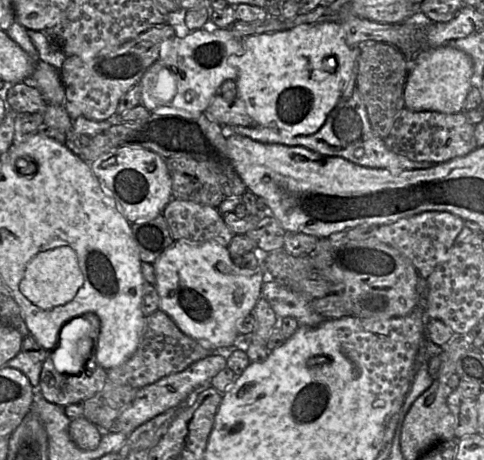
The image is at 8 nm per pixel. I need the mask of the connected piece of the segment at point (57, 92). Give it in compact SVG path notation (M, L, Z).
M42 61L37 62L31 77L23 82L37 88L48 104L64 106L65 87L60 70L54 66Z

